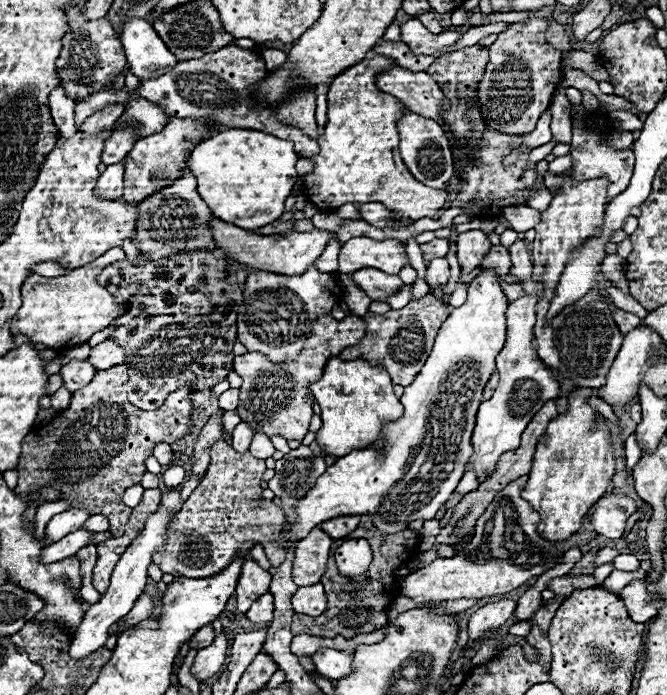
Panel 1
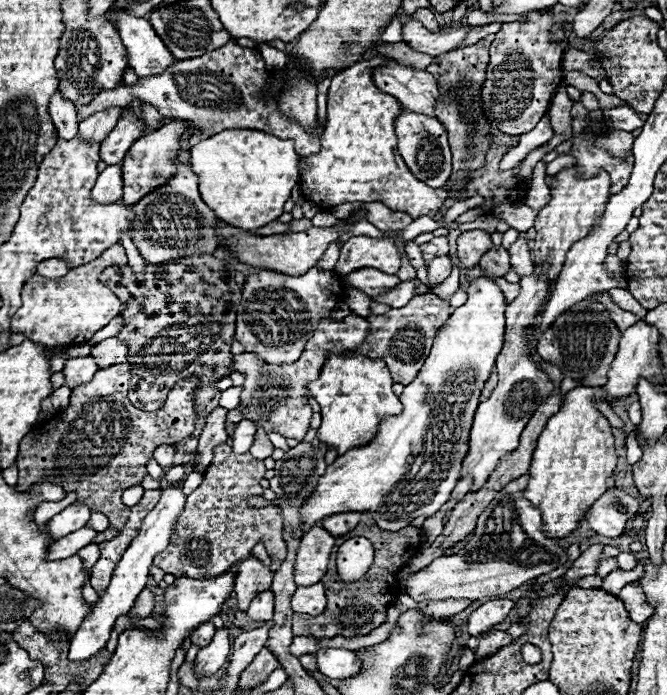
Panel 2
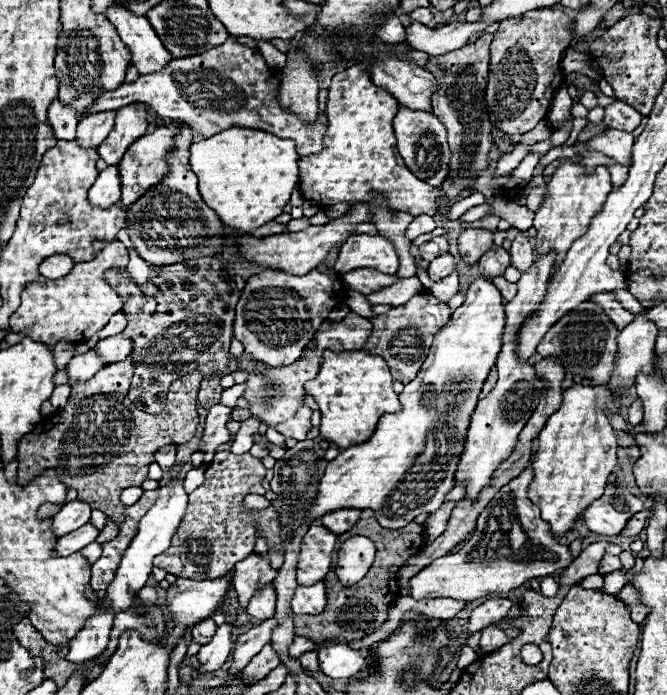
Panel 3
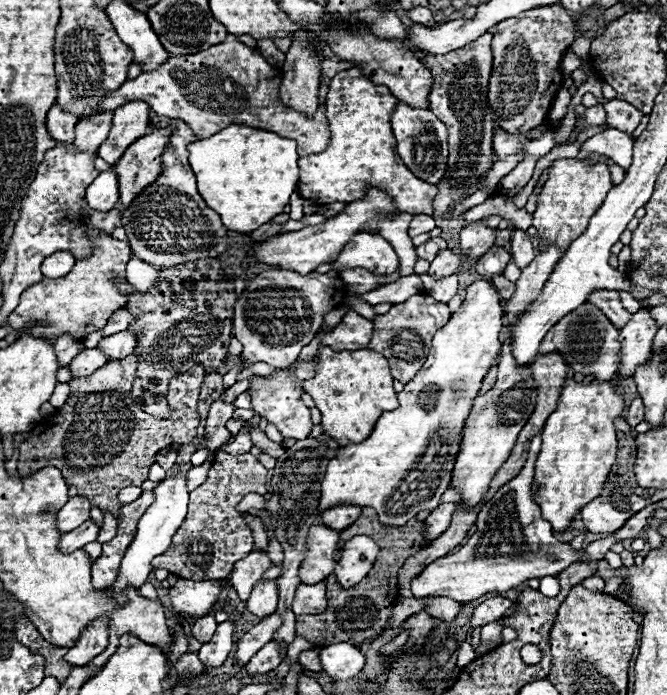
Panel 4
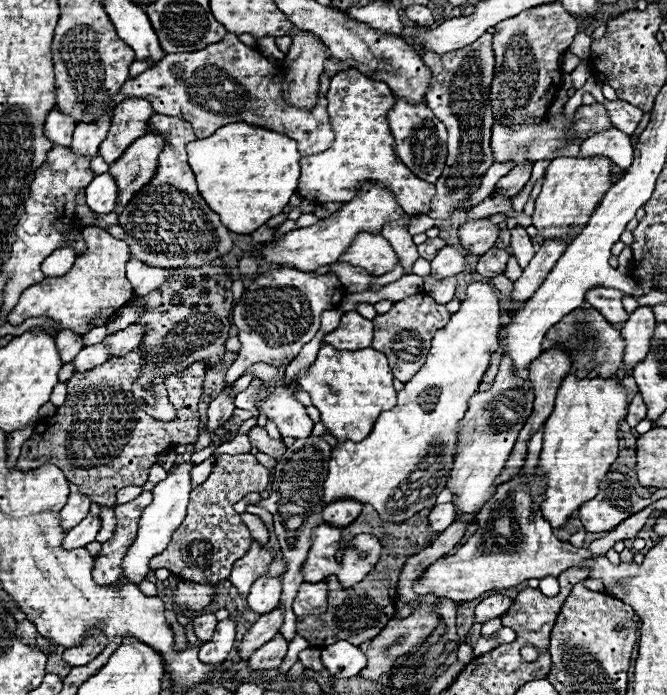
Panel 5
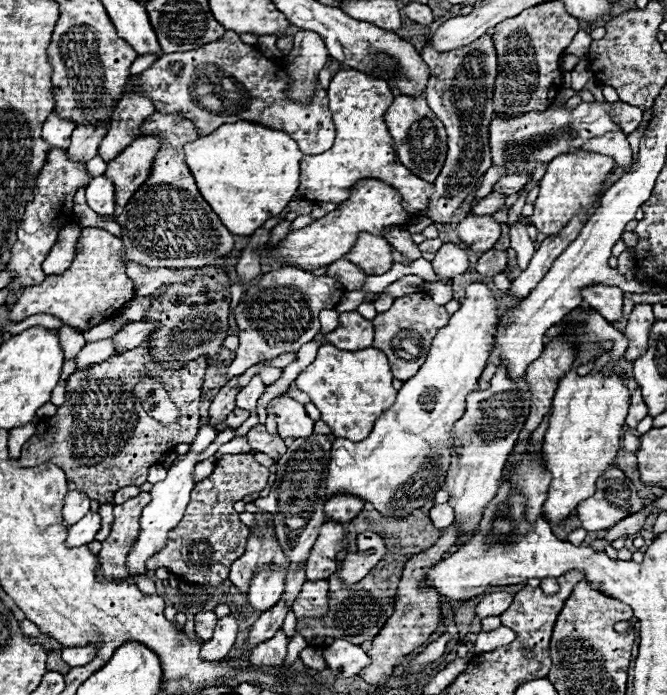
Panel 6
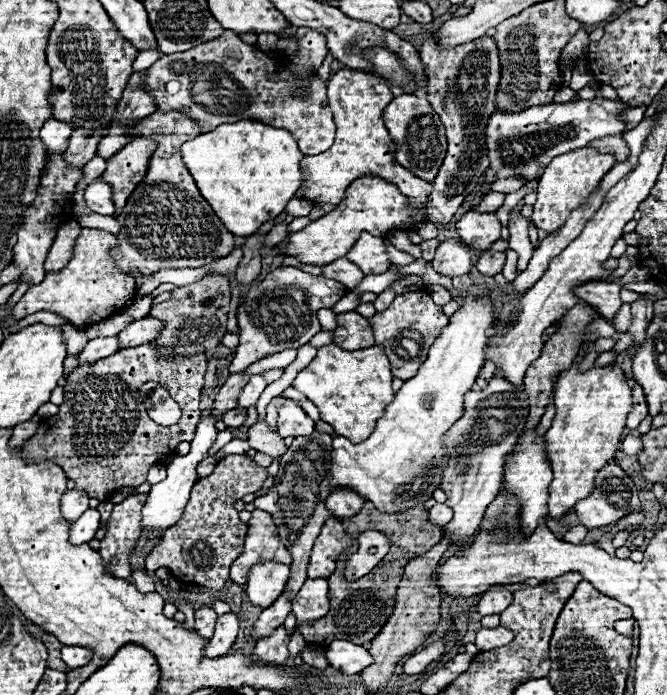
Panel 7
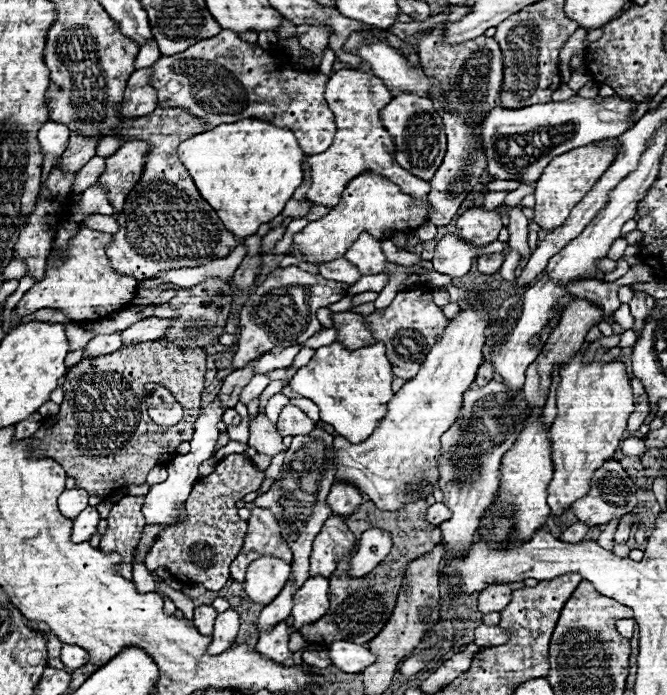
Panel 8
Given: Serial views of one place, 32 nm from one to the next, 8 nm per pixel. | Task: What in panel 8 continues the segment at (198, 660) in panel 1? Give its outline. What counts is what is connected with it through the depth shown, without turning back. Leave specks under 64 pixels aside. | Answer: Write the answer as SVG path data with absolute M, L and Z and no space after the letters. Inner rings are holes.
M226 610L222 614L218 614L216 624L214 624L214 634L212 634L212 642L208 646L208 654L210 656L218 656L222 654L228 646L232 646L232 642L236 640L238 634L238 614L234 610Z

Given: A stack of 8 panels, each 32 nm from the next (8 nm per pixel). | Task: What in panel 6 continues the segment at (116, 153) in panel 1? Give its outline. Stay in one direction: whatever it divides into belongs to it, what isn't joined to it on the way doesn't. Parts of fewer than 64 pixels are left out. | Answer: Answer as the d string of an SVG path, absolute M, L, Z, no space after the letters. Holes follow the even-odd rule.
M124 94L122 100L114 106L114 114L110 120L110 130L106 138L100 142L98 156L102 156L106 162L114 160L116 154L120 154L132 140L142 136L140 128L148 116L152 116L154 106L146 96L140 94Z

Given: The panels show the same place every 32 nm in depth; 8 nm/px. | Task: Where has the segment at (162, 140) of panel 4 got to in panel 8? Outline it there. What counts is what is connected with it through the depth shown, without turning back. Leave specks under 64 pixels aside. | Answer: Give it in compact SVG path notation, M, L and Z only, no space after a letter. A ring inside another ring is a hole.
M132 140L106 158L106 170L102 172L98 182L108 188L108 198L116 212L120 212L126 196L140 180L146 166L146 152L150 150L152 144L148 144L146 140Z

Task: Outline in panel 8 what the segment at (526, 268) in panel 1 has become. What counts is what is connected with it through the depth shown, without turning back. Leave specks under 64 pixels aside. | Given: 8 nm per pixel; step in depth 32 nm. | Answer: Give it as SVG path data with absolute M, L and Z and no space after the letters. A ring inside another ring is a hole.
M514 206L508 210L510 222L508 222L508 230L510 230L510 248L516 250L520 254L520 268L526 268L528 264L528 256L532 254L530 246L528 246L528 218L522 214L520 206Z

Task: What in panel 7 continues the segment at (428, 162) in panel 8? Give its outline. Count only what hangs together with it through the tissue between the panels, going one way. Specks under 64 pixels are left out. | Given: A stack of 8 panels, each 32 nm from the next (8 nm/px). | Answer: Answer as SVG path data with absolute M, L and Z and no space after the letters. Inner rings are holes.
M402 94L402 96L396 96L388 104L382 118L396 144L396 160L404 168L408 168L412 174L420 176L426 182L432 182L446 156L446 132L444 132L444 124L436 116L436 112L432 112L430 102L422 96Z

